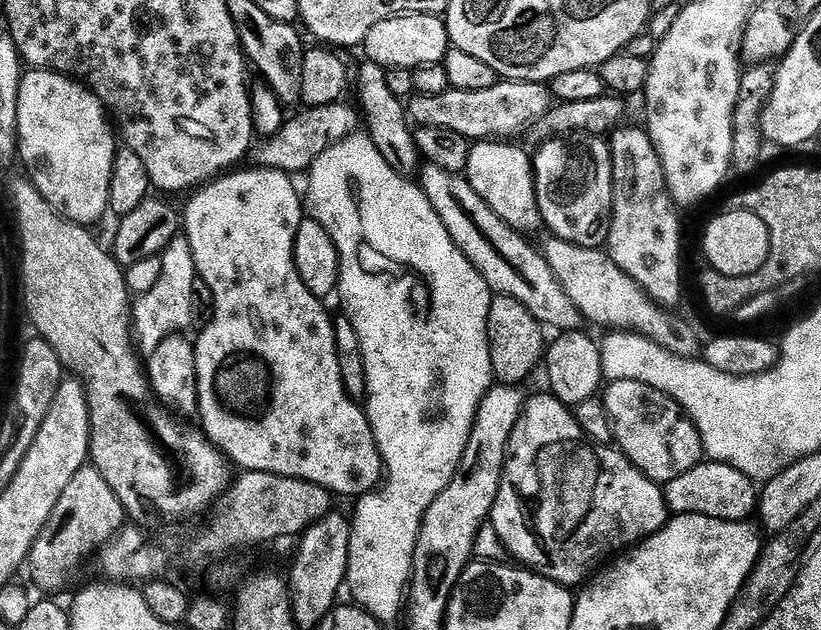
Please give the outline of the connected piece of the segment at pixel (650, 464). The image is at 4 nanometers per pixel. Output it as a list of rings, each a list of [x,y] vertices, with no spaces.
[[[613,380],[607,387],[602,395],[612,432],[616,435],[615,443],[629,462],[642,470],[642,474],[661,486],[667,486],[671,480],[686,474],[705,459],[700,431],[674,397],[642,380]]]

